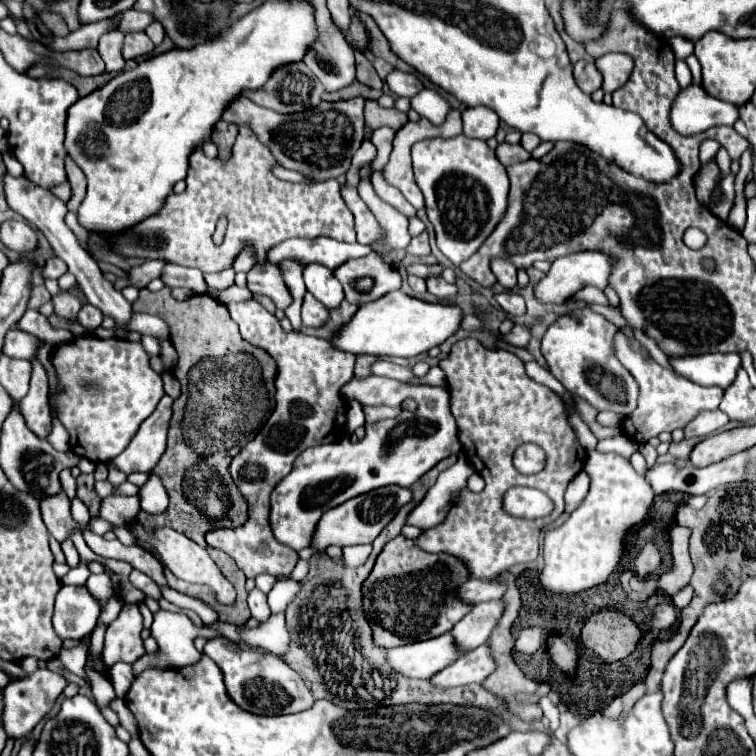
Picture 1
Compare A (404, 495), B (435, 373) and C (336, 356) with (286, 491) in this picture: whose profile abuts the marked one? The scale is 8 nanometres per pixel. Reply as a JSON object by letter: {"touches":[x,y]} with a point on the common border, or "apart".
{"A":{"touches":[351,498]},"B":{"touches":[424,384]},"C":{"touches":[274,488]}}

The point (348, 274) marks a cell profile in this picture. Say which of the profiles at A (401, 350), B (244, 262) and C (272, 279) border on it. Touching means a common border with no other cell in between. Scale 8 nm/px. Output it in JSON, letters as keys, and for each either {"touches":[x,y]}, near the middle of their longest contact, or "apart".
{"A":{"touches":[379,298]},"B":"apart","C":"apart"}

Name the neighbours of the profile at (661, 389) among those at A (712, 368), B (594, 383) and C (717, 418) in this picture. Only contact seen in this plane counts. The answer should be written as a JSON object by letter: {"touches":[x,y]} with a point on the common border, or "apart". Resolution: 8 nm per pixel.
{"A":{"touches":[694,381]},"B":{"touches":[628,372]},"C":{"touches":[697,414]}}

